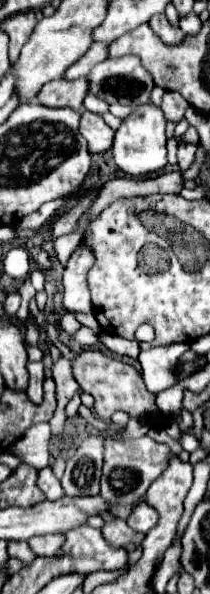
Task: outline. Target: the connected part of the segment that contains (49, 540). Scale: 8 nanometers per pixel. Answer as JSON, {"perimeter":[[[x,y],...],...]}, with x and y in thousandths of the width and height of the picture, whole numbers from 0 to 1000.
{"perimeter":[[[233,901],[233,904],[148,904],[138,918],[176,934],[271,938],[310,914],[310,901]]]}

